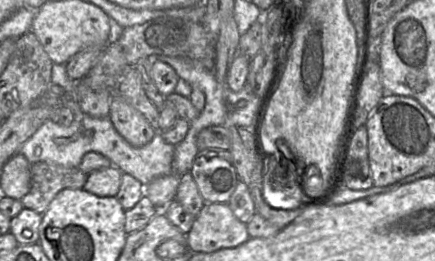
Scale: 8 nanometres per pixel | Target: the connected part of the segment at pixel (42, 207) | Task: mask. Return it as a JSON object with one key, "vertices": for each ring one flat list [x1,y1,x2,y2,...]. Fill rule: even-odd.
{"vertices":[[39,161,30,165,31,186,20,200,23,207,43,214,53,198,63,189,83,189,87,175,78,167,64,167]]}

